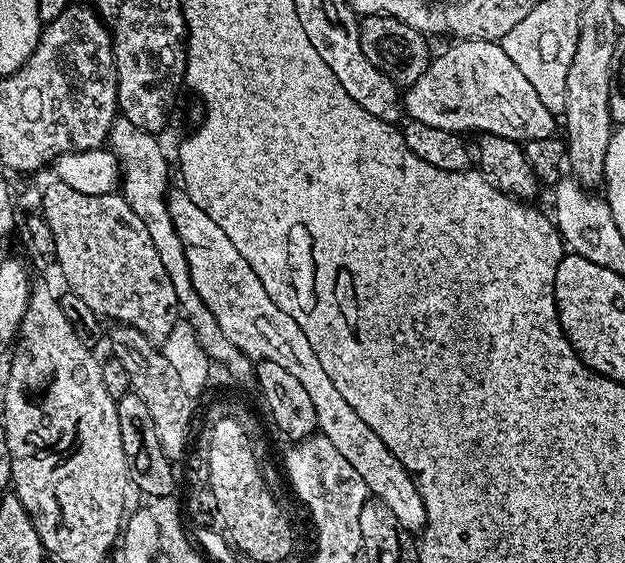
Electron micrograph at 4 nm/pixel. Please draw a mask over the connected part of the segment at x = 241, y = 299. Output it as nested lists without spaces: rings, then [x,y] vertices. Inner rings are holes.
[[[173,189],[168,192],[167,202],[171,221],[175,225],[175,233],[179,233],[179,241],[183,241],[183,253],[187,257],[187,265],[191,273],[193,287],[199,297],[205,301],[206,309],[215,317],[221,332],[236,345],[251,361],[275,361],[292,373],[299,385],[307,389],[311,397],[311,405],[315,405],[318,424],[345,423],[345,435],[329,435],[331,445],[347,457],[347,462],[355,468],[355,473],[363,477],[370,494],[381,501],[394,513],[399,523],[411,533],[420,532],[425,526],[425,507],[420,501],[417,492],[416,480],[410,472],[379,441],[375,429],[355,413],[343,401],[339,389],[331,382],[331,377],[319,365],[319,357],[315,357],[315,349],[311,349],[311,341],[307,341],[307,333],[271,301],[267,289],[263,289],[263,281],[255,277],[255,269],[247,265],[243,253],[231,245],[231,237],[211,221],[203,209],[191,201],[189,194],[184,189]]]

